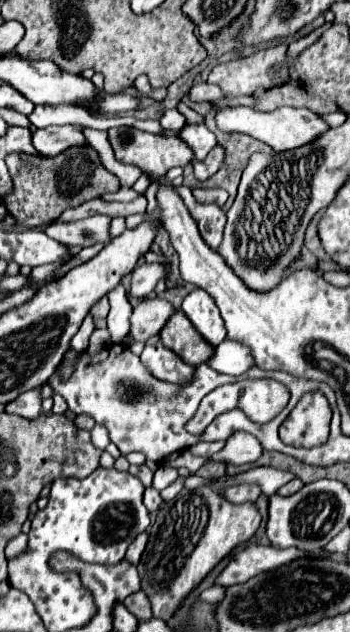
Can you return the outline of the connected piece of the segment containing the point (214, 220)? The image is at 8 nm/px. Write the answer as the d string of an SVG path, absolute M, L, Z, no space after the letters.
M181 185L174 187L174 190L180 195L186 207L190 209L191 215L194 215L194 219L200 227L202 239L212 249L216 249L222 241L222 229L226 223L226 213L216 203L198 203L189 187Z

